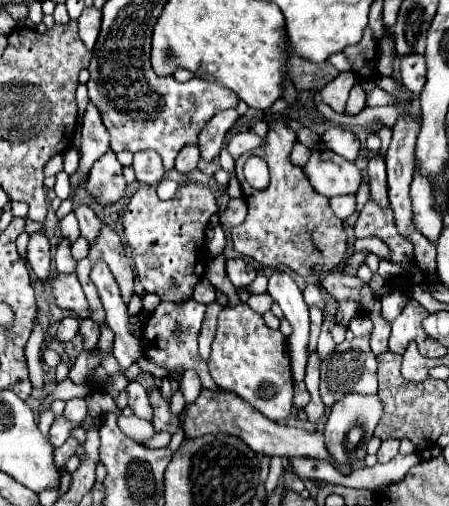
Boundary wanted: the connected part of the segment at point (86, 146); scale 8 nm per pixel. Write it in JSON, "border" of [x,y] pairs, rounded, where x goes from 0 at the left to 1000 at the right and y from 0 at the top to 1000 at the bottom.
{"border":[[[198,204],[180,243],[180,322],[176,338],[158,346],[158,366],[180,366],[185,346],[238,298],[243,298],[243,263],[229,251],[220,215],[207,204]]]}

